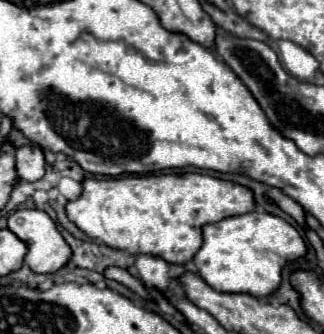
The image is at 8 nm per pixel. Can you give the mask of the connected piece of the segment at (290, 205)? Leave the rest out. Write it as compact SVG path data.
M268 189L268 195L280 205L282 211L286 211L290 217L294 217L298 221L298 225L302 225L304 229L308 229L308 223L306 223L306 213L304 209L290 197L286 197L284 193L280 193L280 189Z

